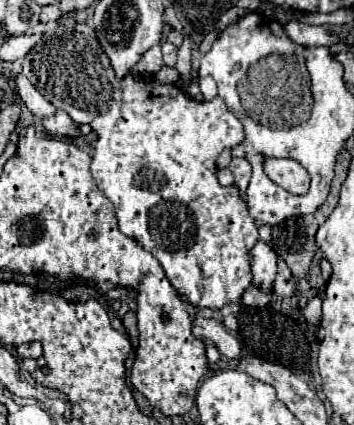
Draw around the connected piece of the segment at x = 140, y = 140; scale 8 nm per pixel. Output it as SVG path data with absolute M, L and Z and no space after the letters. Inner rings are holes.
M75 23L73 27L65 27L61 33L53 35L53 37L47 37L47 39L41 39L21 61L21 73L35 85L35 89L47 99L51 101L57 109L63 109L69 113L69 117L77 123L77 125L83 125L83 123L89 123L93 127L93 131L99 135L97 143L95 143L95 155L93 155L93 163L91 163L91 173L93 173L93 179L97 183L97 187L105 193L105 197L115 205L115 213L117 213L117 221L119 221L119 231L131 239L135 239L141 247L145 247L149 253L153 253L167 279L171 281L171 285L177 289L179 295L183 295L193 307L207 307L207 309L221 309L223 305L227 303L235 303L241 299L241 295L245 293L245 289L251 285L251 267L249 267L249 251L253 249L253 245L259 241L259 233L257 233L257 225L253 223L253 219L249 217L249 213L245 213L245 201L241 199L239 195L239 189L237 185L229 185L229 187L223 187L219 181L217 181L217 157L221 155L221 151L225 147L233 149L235 145L239 145L239 141L243 141L243 125L241 121L227 109L227 105L223 103L221 97L213 97L211 101L205 101L205 105L199 105L195 99L191 99L185 91L181 91L179 87L175 85L161 85L157 83L155 79L133 79L133 75L129 73L127 77L119 79L115 77L109 61L107 61L107 55L103 53L97 37L95 37L95 31L89 23Z

